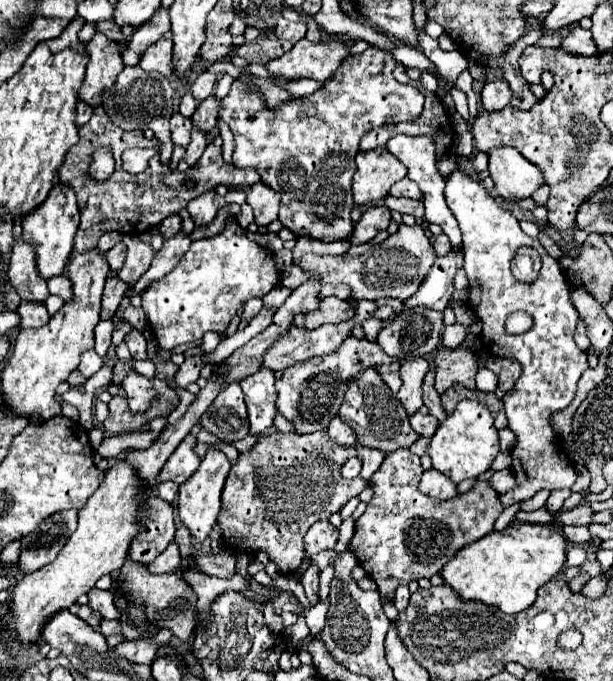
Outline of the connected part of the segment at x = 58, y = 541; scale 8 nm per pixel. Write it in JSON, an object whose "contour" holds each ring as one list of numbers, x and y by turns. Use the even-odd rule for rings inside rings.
{"contour":[[68,508,48,516,30,536,24,536,22,552,18,558,18,566,22,568,22,572,30,574,50,564,58,556,70,534,76,530,76,520,78,510]]}

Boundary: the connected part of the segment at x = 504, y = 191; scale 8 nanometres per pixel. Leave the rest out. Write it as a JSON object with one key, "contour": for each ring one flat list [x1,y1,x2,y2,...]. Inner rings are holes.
{"contour":[[494,148,488,152,488,156,490,178,496,184,496,192,504,200,518,202,522,198,530,198,540,186,544,186,542,172,518,150]]}

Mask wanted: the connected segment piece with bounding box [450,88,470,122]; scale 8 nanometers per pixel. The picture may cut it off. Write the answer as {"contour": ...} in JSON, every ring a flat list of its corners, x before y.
{"contour":[[452,88,450,94,452,94,452,98,454,98,456,112,458,112,466,122,470,122,470,114,468,114,468,98,466,98,466,94,460,92,458,88]]}

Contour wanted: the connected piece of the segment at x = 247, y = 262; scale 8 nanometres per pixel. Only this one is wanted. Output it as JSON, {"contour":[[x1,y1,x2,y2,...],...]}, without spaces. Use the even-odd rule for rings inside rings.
{"contour":[[236,222,214,238,192,242,190,250,162,280,142,294,142,308,160,348,176,348,200,340,206,332,226,332,238,308,250,298,262,298,280,282,274,256,248,240]]}

